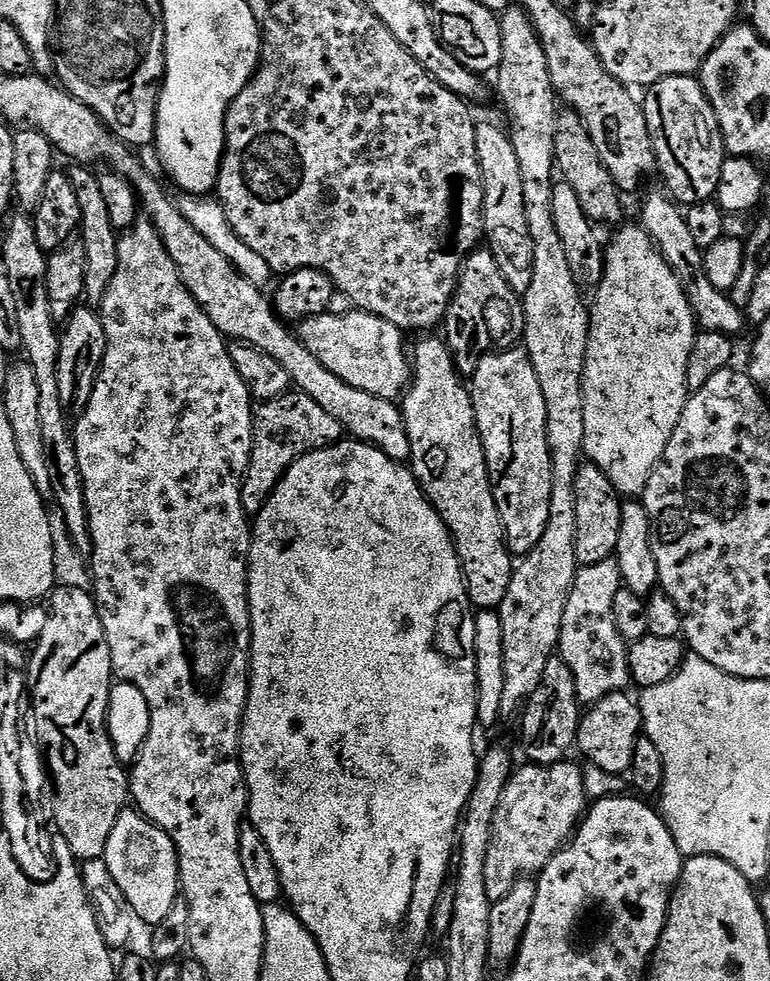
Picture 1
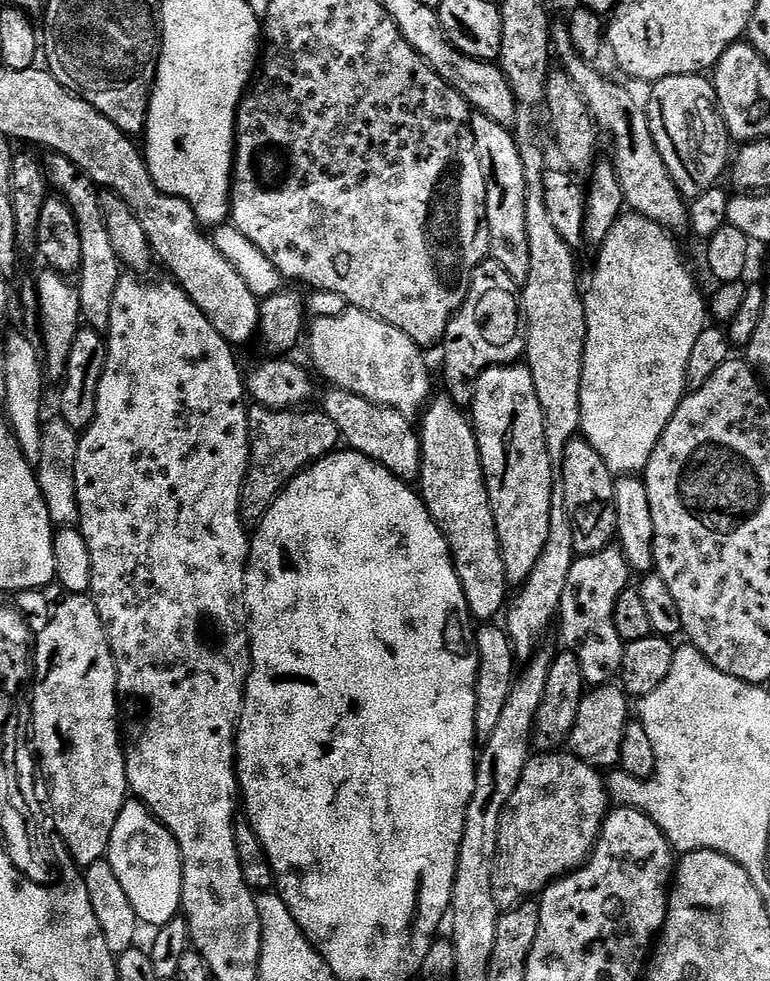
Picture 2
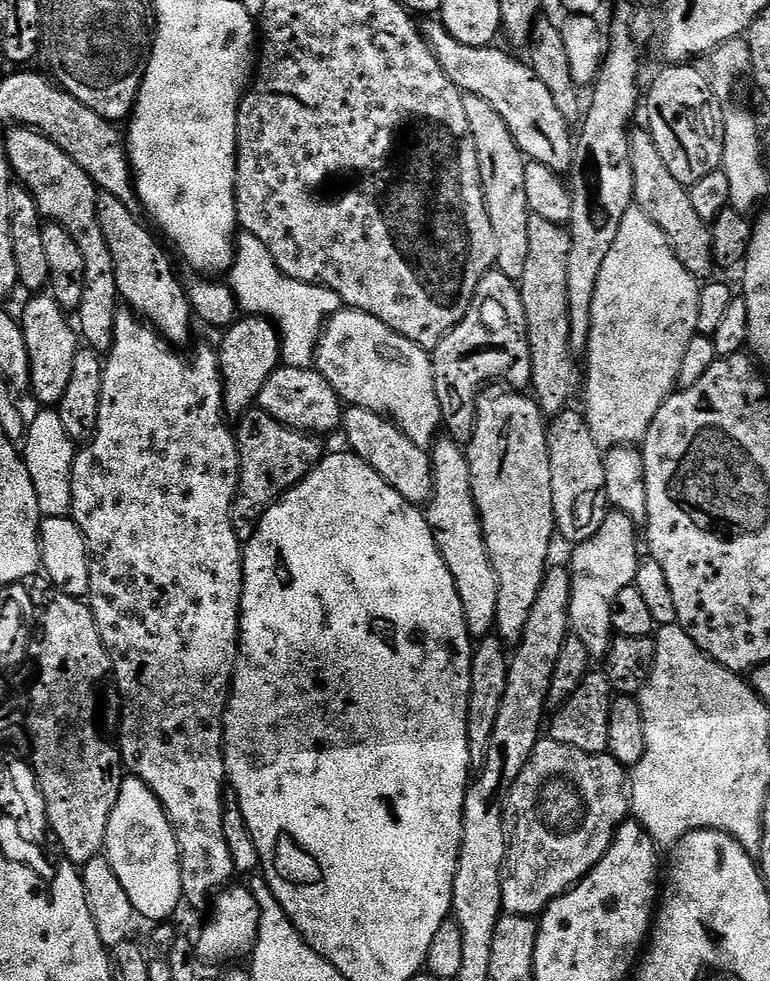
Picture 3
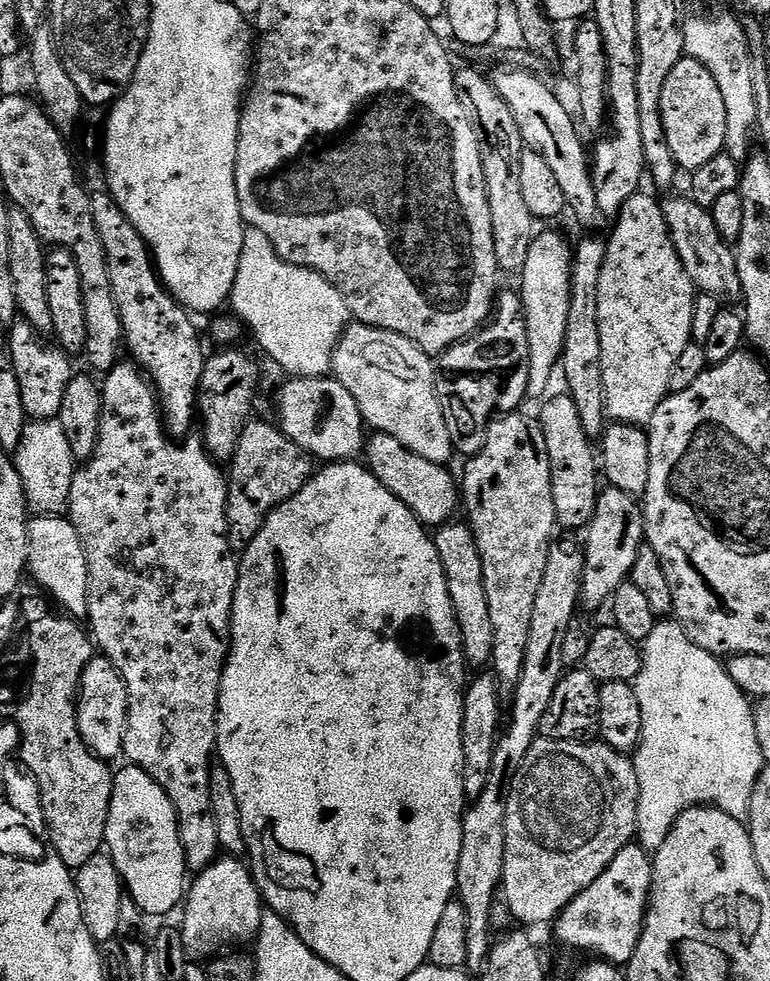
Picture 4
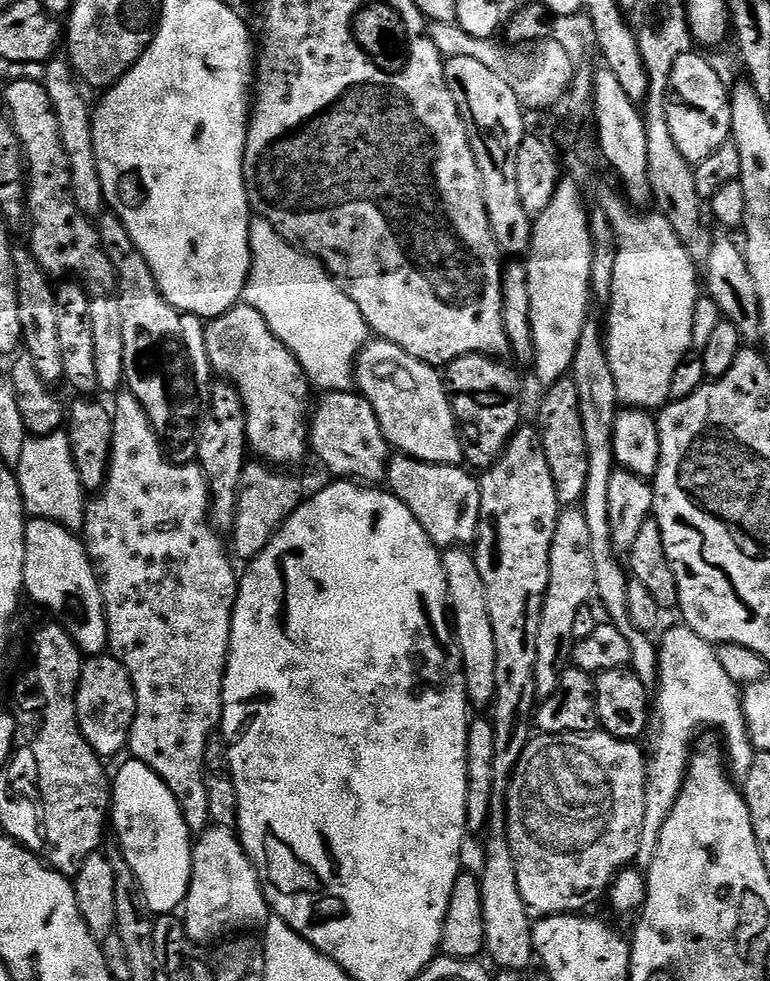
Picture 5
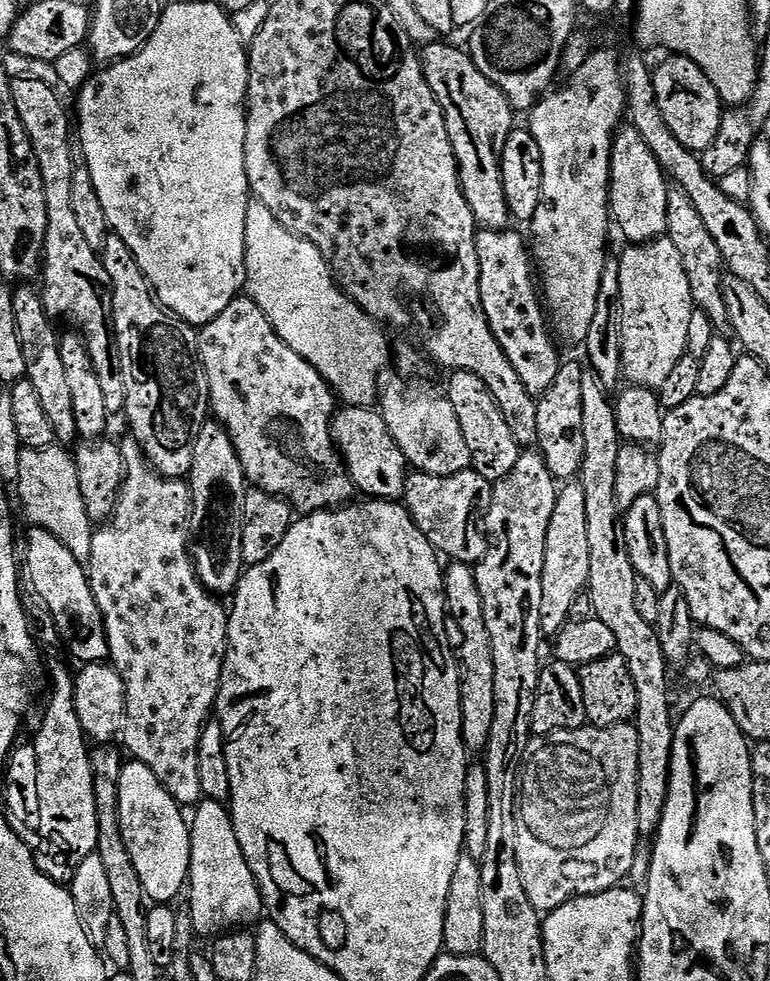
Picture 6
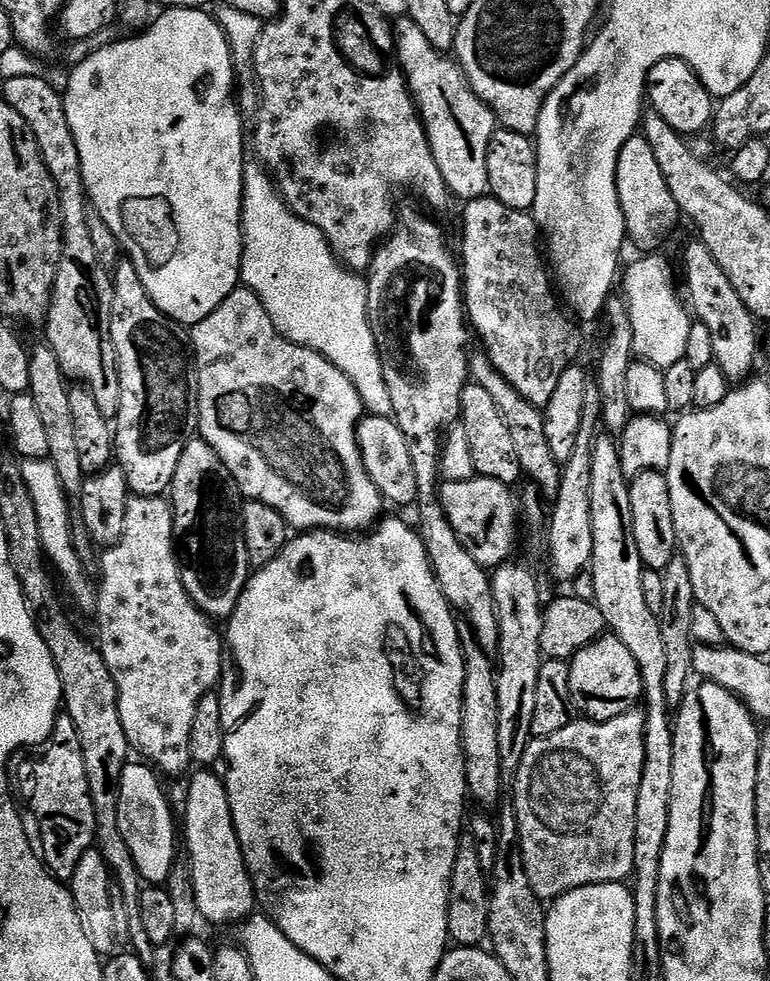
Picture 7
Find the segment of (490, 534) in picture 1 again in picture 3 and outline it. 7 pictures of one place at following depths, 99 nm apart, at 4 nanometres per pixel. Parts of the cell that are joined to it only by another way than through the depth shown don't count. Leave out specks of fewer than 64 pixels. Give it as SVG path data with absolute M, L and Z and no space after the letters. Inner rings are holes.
M440 438L433 443L430 455L432 458L432 499L426 505L428 525L434 534L434 542L454 578L458 598L462 598L468 632L473 638L491 637L496 626L496 615L498 614L498 574L494 574L494 566L490 560L490 554L486 550L486 538L482 530L478 506L474 502L468 453L455 440Z

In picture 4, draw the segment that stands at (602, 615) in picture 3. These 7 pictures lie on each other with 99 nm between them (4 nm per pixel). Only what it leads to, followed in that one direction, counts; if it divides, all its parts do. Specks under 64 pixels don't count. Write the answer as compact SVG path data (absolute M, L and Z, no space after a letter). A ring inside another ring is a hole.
M611 486L605 487L600 495L596 497L596 509L594 518L586 529L588 540L584 545L584 577L582 578L582 590L580 599L585 605L596 608L599 604L607 605L612 595L631 577L634 570L634 562L638 562L640 549L645 547L646 537L644 534L644 509L637 497L626 494L626 490L618 490Z

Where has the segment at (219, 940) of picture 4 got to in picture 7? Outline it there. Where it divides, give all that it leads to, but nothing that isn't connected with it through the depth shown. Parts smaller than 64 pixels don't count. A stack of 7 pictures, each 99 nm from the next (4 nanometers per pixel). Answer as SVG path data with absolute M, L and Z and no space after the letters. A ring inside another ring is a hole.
M196 770L191 773L192 781L188 784L188 797L184 800L184 824L182 820L182 840L188 843L186 863L192 870L194 894L197 910L201 917L212 924L232 924L243 921L253 915L257 907L256 894L252 890L252 880L248 877L248 868L244 864L242 846L238 842L238 834L234 826L234 818L230 814L228 791L223 779L215 776L212 770Z

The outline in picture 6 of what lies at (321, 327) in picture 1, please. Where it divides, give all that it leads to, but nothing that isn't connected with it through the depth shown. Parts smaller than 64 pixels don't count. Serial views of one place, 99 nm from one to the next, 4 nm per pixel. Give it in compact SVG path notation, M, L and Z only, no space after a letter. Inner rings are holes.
M404 378L396 380L381 379L378 384L378 411L383 416L392 437L407 458L409 465L415 471L434 474L435 476L449 476L471 469L472 459L470 450L466 447L466 438L462 438L462 426L458 426L458 414L454 414L454 406L450 406L447 395L431 392L428 388L419 388Z

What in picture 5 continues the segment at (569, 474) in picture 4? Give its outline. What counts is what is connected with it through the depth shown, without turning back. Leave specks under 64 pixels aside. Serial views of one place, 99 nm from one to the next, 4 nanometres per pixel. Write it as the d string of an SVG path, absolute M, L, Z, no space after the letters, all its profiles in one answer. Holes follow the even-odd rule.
M570 378L558 380L547 385L544 397L540 400L540 424L538 431L540 441L546 450L546 462L550 462L550 474L554 478L554 490L561 505L576 506L584 499L586 488L586 470L588 469L588 455L586 454L586 434L582 434L582 410L578 406L578 386Z

